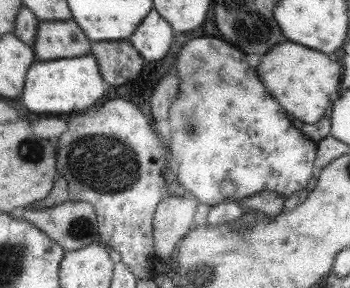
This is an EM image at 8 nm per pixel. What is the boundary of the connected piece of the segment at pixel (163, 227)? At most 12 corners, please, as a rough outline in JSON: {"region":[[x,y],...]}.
{"region":[[190,193],[157,206],[155,253],[163,262],[192,228],[199,201]]}

